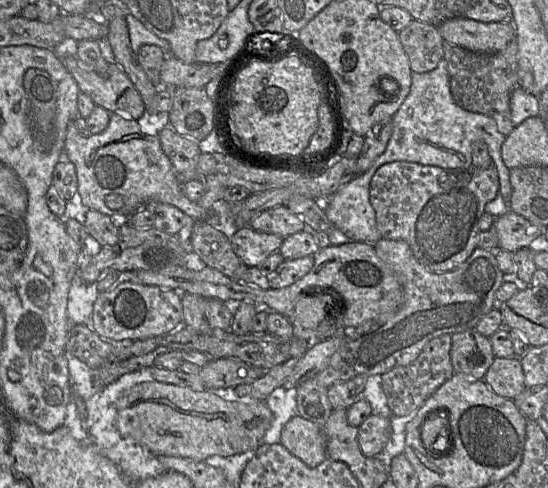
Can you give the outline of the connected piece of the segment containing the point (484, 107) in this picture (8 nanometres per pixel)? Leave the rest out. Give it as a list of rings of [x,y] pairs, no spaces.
[[[514,37],[502,50],[473,51],[444,40],[444,58],[448,64],[450,89],[455,102],[465,110],[492,117],[498,130],[505,136],[514,129],[511,117],[511,93],[519,86],[518,39]]]

